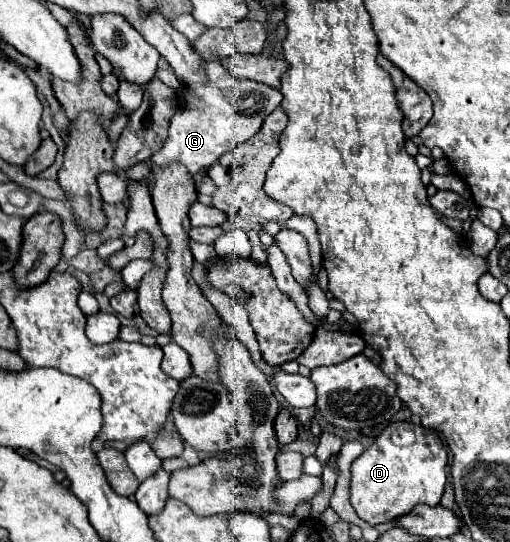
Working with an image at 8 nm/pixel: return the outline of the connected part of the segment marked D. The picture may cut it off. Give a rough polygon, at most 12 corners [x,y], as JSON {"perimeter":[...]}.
{"perimeter":[[395,422],[351,465],[369,525],[439,505],[447,451]]}

